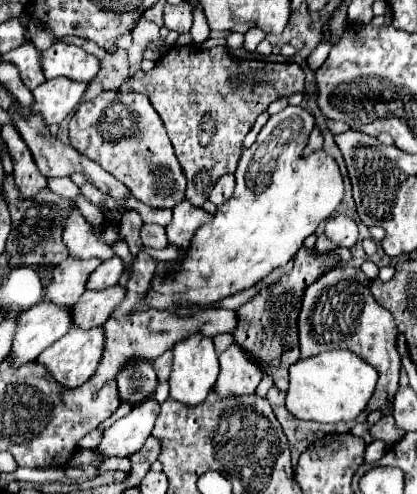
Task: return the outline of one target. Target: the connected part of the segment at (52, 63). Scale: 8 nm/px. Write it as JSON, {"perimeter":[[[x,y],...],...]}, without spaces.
{"perimeter":[[[54,44],[42,52],[42,68],[46,78],[66,76],[70,80],[92,82],[100,72],[100,58],[70,44]]]}

